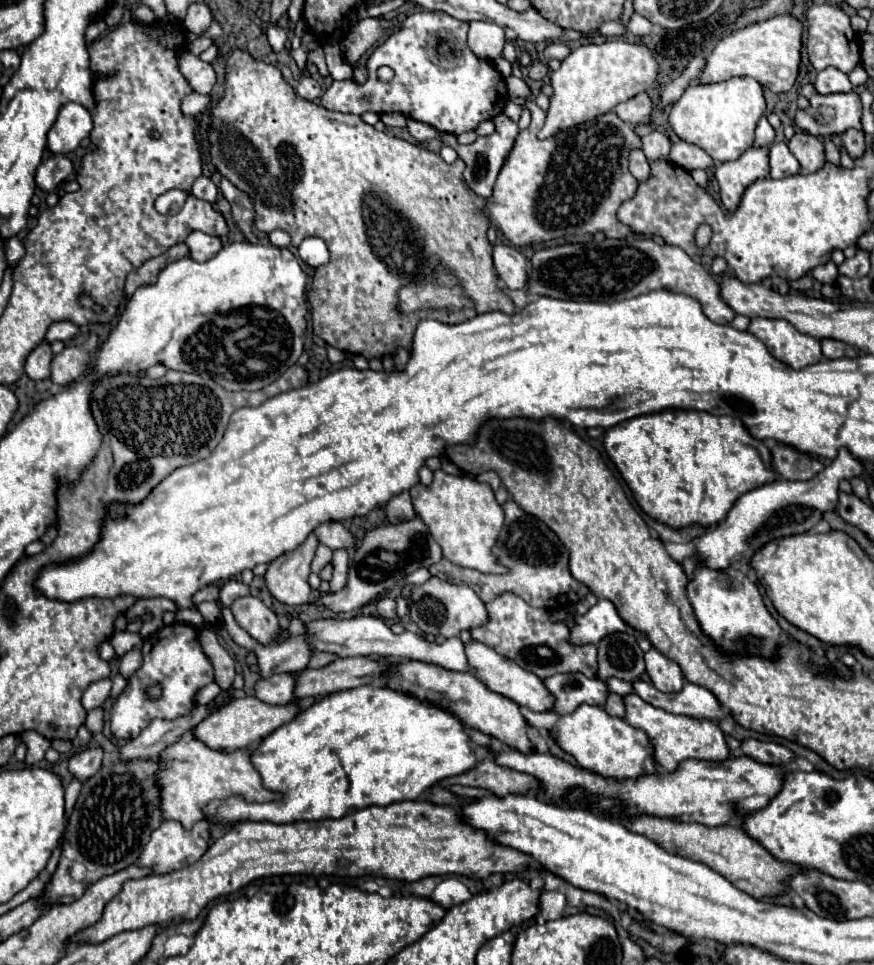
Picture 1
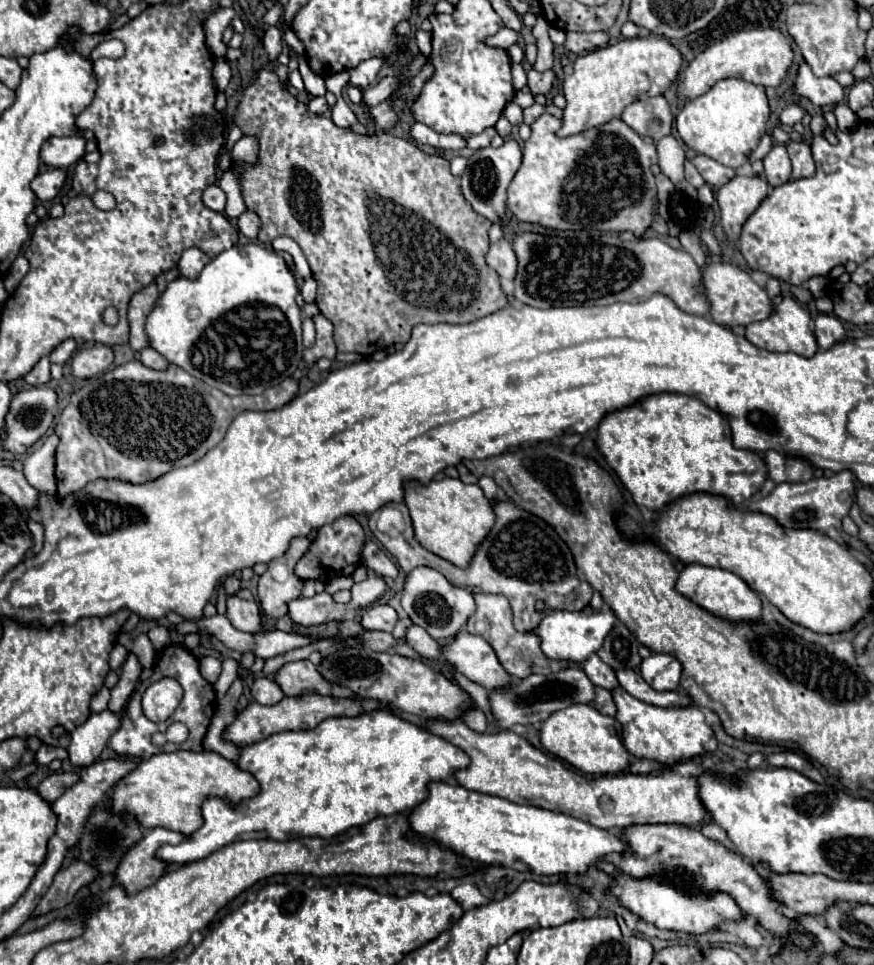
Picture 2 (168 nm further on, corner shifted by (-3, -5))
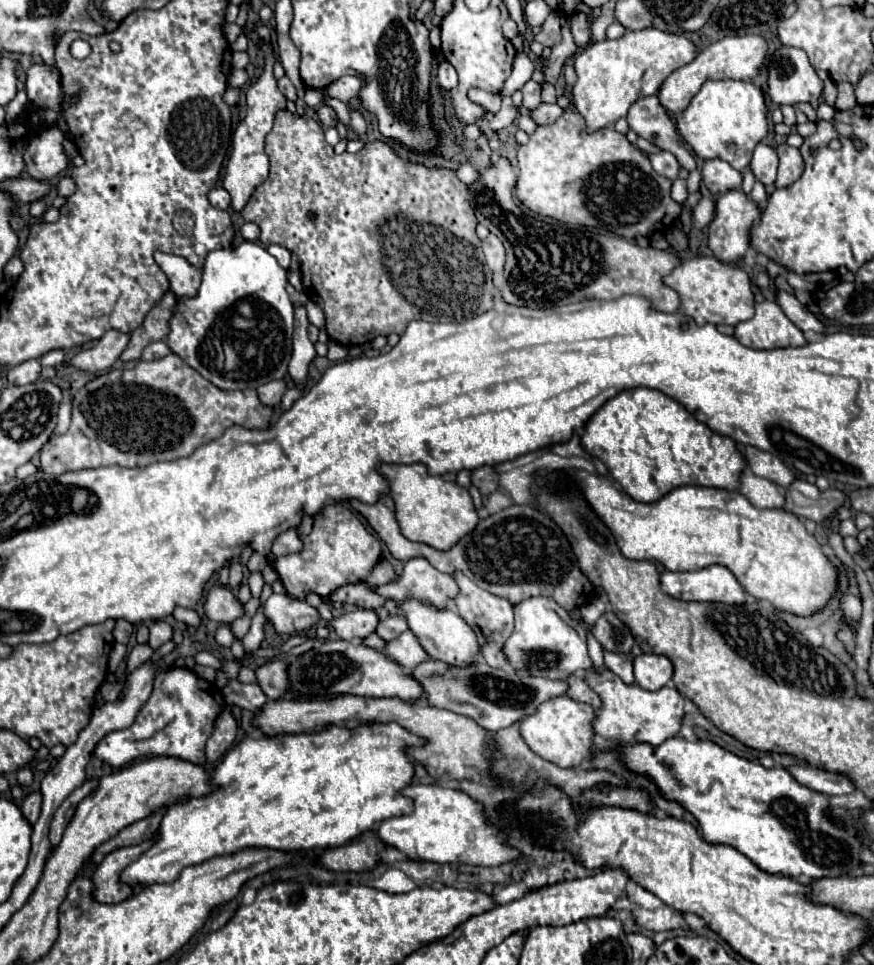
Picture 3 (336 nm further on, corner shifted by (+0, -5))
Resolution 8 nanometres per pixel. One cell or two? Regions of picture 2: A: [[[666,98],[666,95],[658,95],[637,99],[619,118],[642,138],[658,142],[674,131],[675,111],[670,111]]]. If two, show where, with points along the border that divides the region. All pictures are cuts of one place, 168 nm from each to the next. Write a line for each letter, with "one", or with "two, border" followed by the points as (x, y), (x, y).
A: one

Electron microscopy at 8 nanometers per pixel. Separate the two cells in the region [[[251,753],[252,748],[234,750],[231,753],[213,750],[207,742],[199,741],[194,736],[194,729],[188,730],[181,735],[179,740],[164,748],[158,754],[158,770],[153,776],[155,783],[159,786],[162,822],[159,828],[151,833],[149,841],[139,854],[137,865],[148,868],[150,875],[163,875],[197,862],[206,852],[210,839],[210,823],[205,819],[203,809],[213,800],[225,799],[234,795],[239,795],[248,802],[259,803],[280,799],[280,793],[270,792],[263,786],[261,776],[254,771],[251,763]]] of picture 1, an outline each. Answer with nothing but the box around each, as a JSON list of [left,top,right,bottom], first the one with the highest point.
[[153,729,280,830],[137,819,210,875]]

